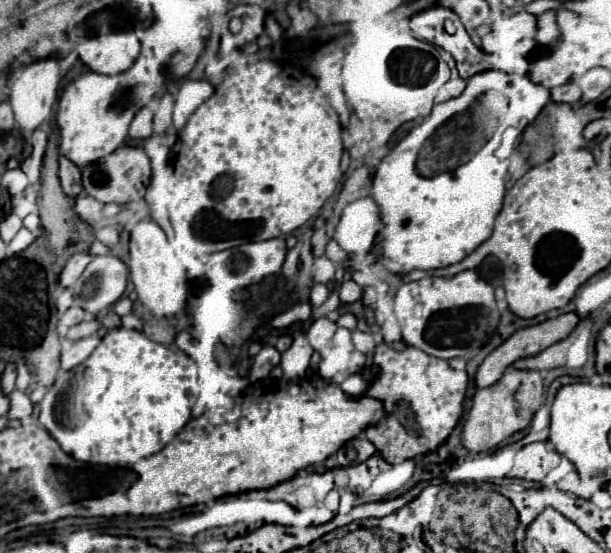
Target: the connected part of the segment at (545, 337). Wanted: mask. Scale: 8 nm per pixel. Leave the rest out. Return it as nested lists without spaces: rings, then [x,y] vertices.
[[[565,313],[565,315],[559,315],[559,317],[555,317],[555,319],[547,319],[547,321],[539,323],[539,325],[533,325],[533,327],[525,327],[525,329],[515,331],[503,345],[499,345],[499,347],[479,365],[477,375],[475,375],[477,387],[489,387],[489,385],[497,383],[497,381],[501,379],[503,371],[505,371],[509,365],[513,365],[513,363],[515,363],[517,359],[521,359],[521,357],[537,355],[537,353],[541,353],[543,349],[551,347],[553,343],[565,339],[565,337],[577,327],[577,323],[579,323],[577,313]]]

